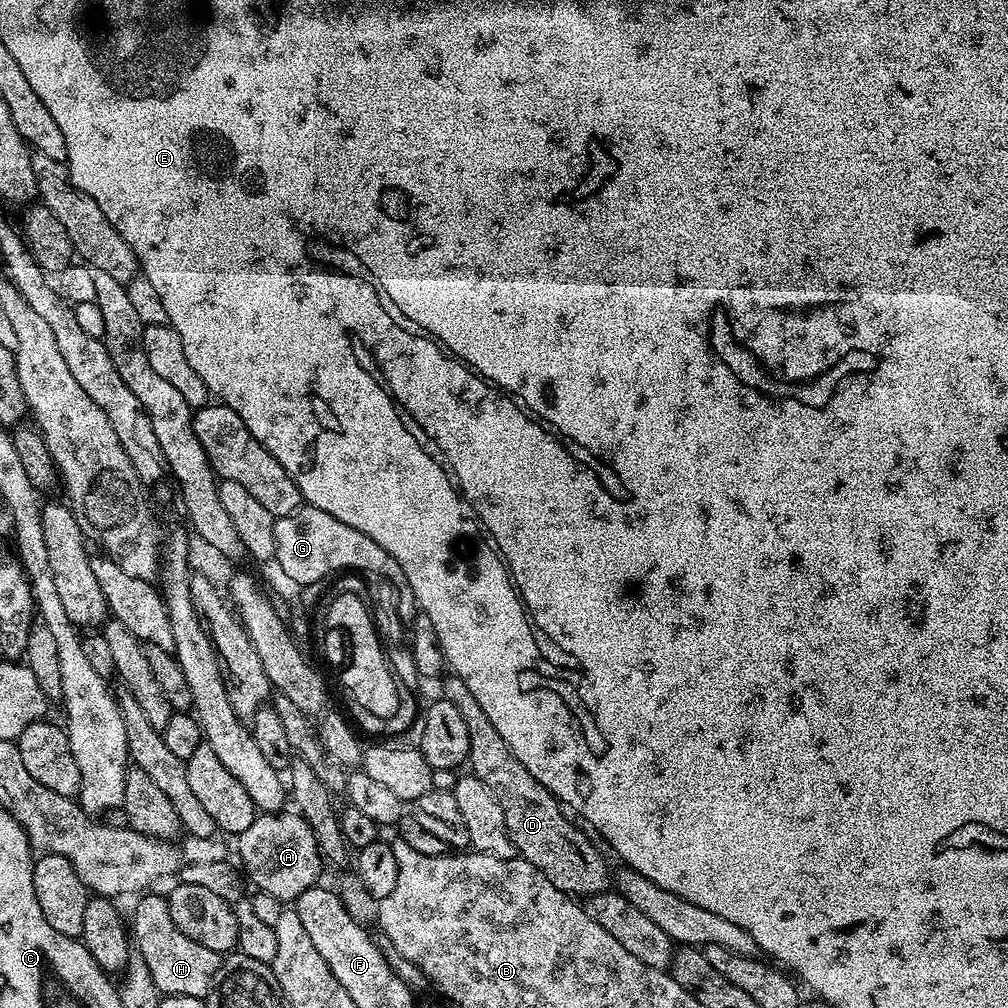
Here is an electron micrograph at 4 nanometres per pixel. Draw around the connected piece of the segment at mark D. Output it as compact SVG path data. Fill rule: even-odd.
M451 674L445 675L443 680L443 699L458 706L458 711L466 722L466 730L470 730L467 767L472 767L469 768L471 775L482 778L490 794L498 798L498 806L502 806L502 814L506 818L506 834L510 834L510 842L516 848L519 859L533 864L567 896L587 898L609 891L610 868L608 872L608 864L604 861L603 854L588 841L589 833L579 832L564 817L565 809L560 801L550 790L546 790L546 786L536 781L534 774L530 774L530 770L526 770L526 766L522 766L518 758L514 758L510 746L502 742L502 734L494 730L482 706L478 706L474 694L466 690L466 682Z

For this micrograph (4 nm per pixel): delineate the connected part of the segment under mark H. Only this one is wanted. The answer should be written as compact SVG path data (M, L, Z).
M144 894L139 897L140 900L136 904L136 909L132 912L132 924L130 920L130 936L134 941L135 951L146 962L146 970L150 970L150 976L154 978L154 986L164 996L199 996L201 998L207 997L208 993L212 991L212 982L216 979L216 971L220 968L220 962L222 959L221 953L214 950L206 950L206 946L198 946L198 942L194 942L194 938L186 938L186 934L182 934L182 930L178 930L178 926L174 926L174 918L170 918L170 906L167 899L163 895L161 896L148 896L152 894Z

